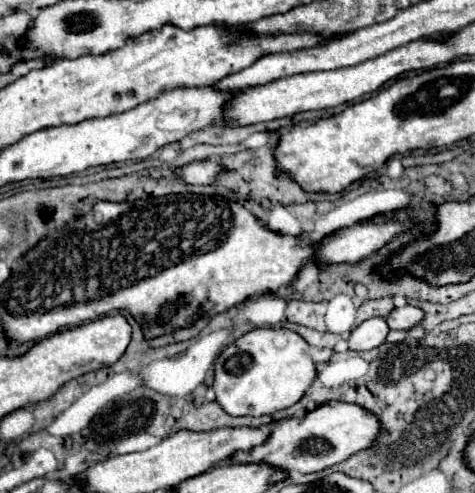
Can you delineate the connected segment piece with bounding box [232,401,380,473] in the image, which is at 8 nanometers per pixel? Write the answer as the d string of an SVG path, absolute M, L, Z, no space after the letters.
M330 401L310 411L302 419L284 419L274 423L272 437L264 445L252 449L252 453L236 453L232 461L268 461L268 465L284 465L288 471L316 473L336 463L346 461L358 451L370 449L380 435L380 421L374 413L360 405L342 401Z

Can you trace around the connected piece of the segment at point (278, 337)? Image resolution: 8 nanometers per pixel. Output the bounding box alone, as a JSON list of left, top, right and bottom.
[214,329,316,415]

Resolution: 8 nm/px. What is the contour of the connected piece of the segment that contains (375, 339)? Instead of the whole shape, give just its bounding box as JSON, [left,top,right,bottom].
[348,317,388,351]

